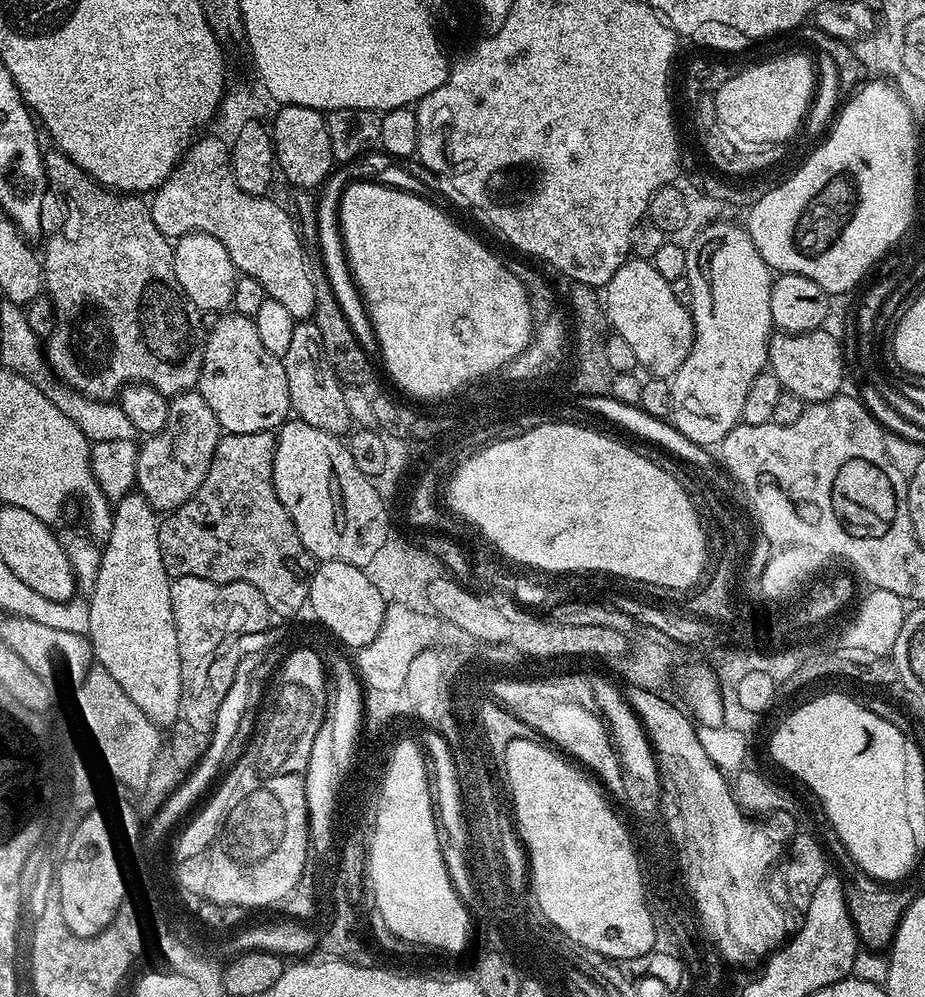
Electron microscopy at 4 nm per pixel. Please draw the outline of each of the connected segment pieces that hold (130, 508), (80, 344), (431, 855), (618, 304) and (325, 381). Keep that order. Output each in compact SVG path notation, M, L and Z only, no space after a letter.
M132 490L128 495L121 498L120 501L114 504L112 514L113 529L110 530L109 538L103 545L101 556L100 569L98 570L97 582L93 586L93 590L87 597L86 603L88 606L88 626L86 629L87 637L92 641L93 650L95 652L95 663L104 667L107 679L123 684L127 688L128 695L140 704L148 715L156 717L156 720L170 720L172 713L179 715L176 711L176 700L179 697L179 687L181 685L181 675L179 673L179 658L178 658L178 634L174 626L174 614L170 606L170 577L164 568L162 562L162 554L160 553L160 525L158 523L158 513L155 508L151 508L148 504L148 499L141 496L139 491Z
M59 150L49 151L44 158L44 167L48 177L48 183L58 195L64 199L64 217L60 220L60 225L48 236L48 241L42 248L42 263L44 266L44 287L47 295L52 295L52 304L56 307L56 316L64 323L64 328L60 328L49 340L46 340L47 366L64 384L80 392L84 397L99 401L115 401L121 389L129 384L148 384L156 388L164 397L171 398L180 395L182 392L191 392L199 385L200 371L204 361L204 341L206 339L205 329L202 327L202 316L198 309L188 301L187 296L180 291L180 283L174 274L174 258L172 250L173 241L169 237L163 236L154 226L152 209L147 203L144 204L139 195L124 195L114 192L110 188L105 188L99 184L93 176L86 174L79 166L64 155Z
M415 739L400 740L396 745L391 745L390 750L392 768L378 802L376 841L370 842L370 886L376 895L376 907L383 910L384 920L400 931L400 937L412 936L428 950L433 945L445 944L454 946L459 954L463 953L468 944L470 909L454 890L444 865L438 816L434 810L432 813L432 792L428 789L429 765L422 762L421 746Z
M629 258L624 265L610 278L610 282L602 288L602 307L607 323L612 324L611 331L615 335L626 338L626 343L634 350L634 358L641 369L645 368L649 377L675 377L677 370L686 362L692 349L692 339L696 331L692 325L692 313L689 305L678 302L674 298L672 281L662 278L658 270L647 259Z
M297 322L290 347L282 359L286 370L286 386L290 386L292 412L318 430L343 437L350 428L345 387L332 369L332 363L327 360L327 354L323 352L322 334L315 322Z

